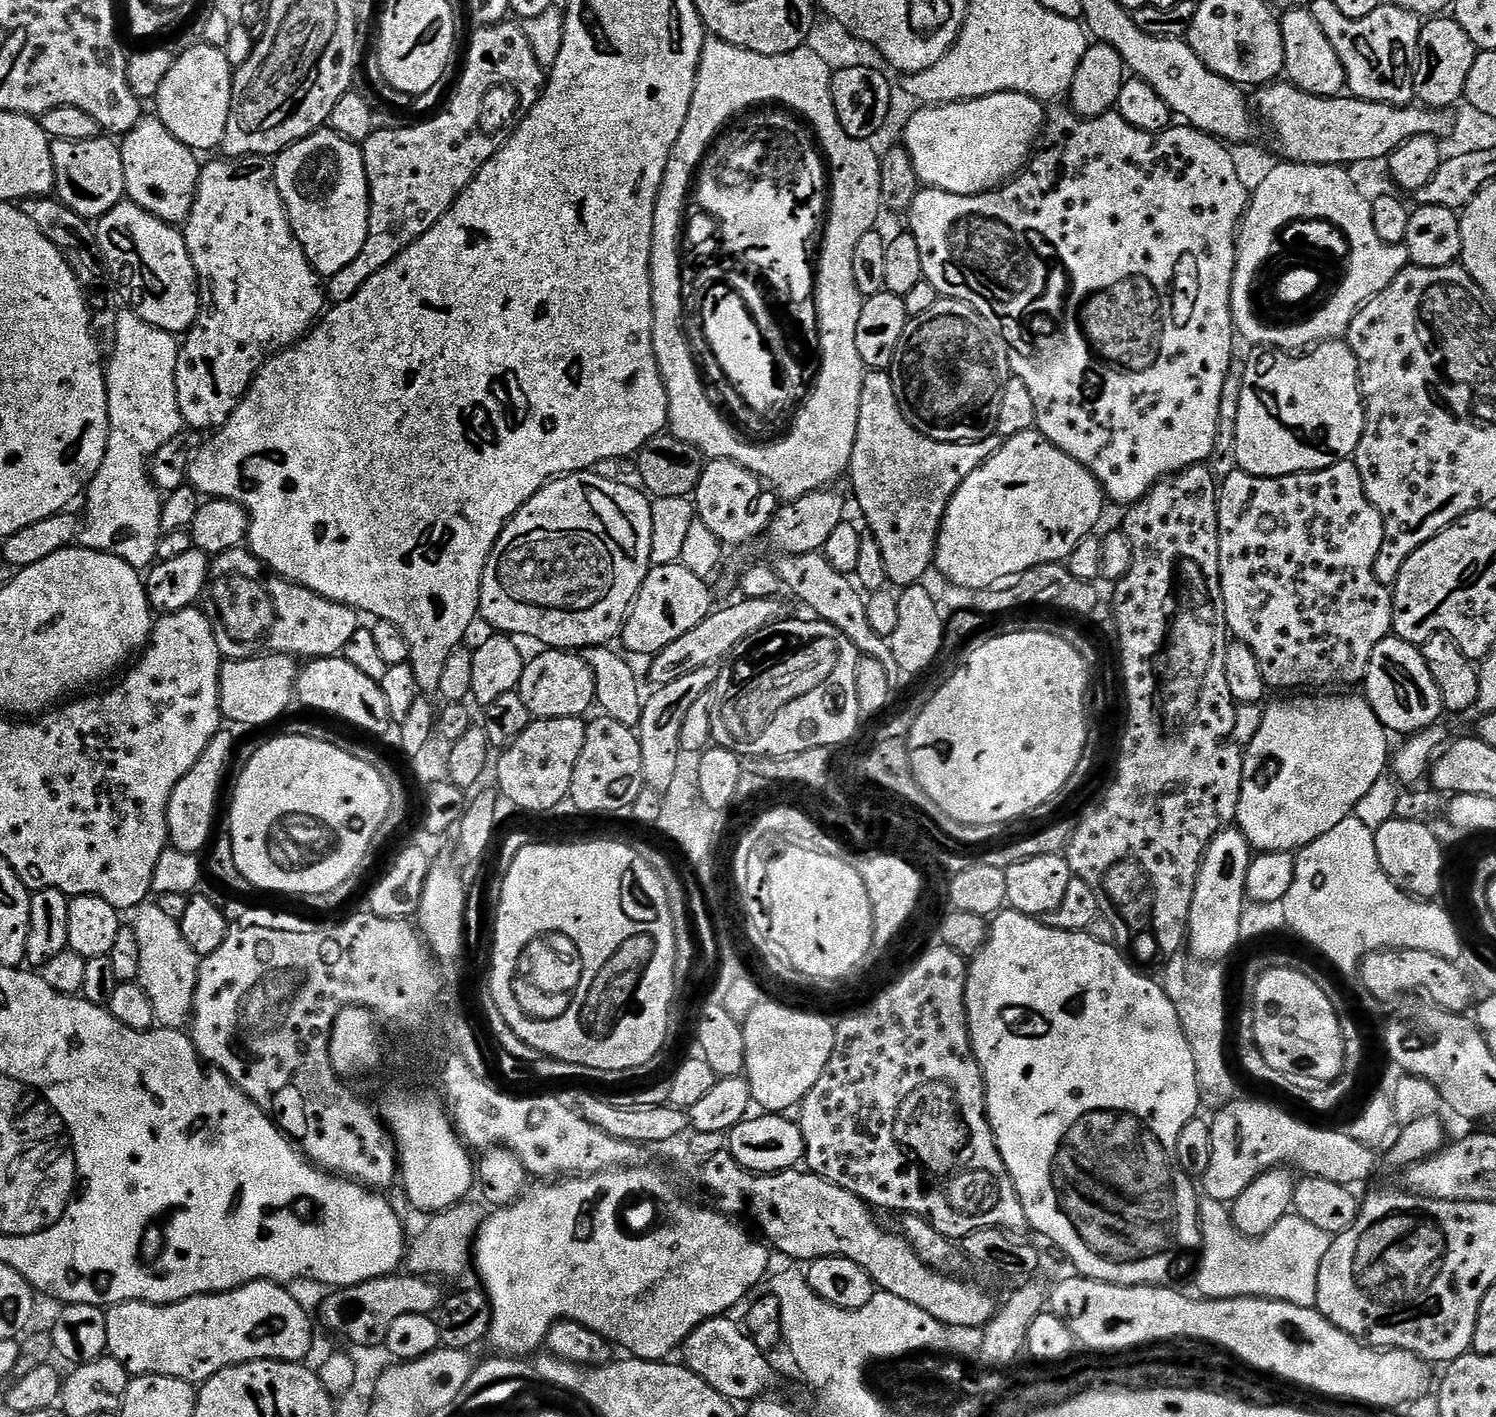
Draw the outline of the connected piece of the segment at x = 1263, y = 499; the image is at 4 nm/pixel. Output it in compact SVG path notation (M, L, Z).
M1355 459L1339 460L1337 464L1329 468L1323 468L1321 472L1299 472L1289 476L1252 476L1248 472L1237 470L1223 477L1222 483L1218 488L1218 503L1220 505L1218 510L1218 526L1220 527L1220 585L1222 586L1222 598L1224 599L1228 630L1239 643L1250 646L1250 650L1254 650L1254 658L1258 658L1258 670L1262 670L1262 678L1265 685L1269 689L1281 688L1284 691L1281 693L1284 694L1296 694L1301 690L1348 690L1351 689L1348 688L1351 684L1359 685L1368 674L1370 658L1374 658L1374 646L1378 646L1378 642L1382 642L1386 637L1393 635L1393 630L1392 594L1389 585L1378 582L1378 578L1374 574L1374 558L1378 558L1378 550L1382 550L1382 542L1384 541L1384 523L1382 522L1382 514L1378 514L1376 507L1366 499L1366 490L1362 486L1362 474L1358 474L1358 466Z

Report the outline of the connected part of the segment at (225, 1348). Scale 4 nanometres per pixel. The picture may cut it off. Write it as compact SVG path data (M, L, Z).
M255 1280L229 1292L186 1298L177 1304L147 1304L133 1300L113 1304L106 1312L107 1355L122 1362L132 1376L182 1378L193 1386L203 1384L223 1368L232 1368L235 1364L249 1364L255 1360L307 1361L312 1348L312 1320L288 1291L283 1284Z

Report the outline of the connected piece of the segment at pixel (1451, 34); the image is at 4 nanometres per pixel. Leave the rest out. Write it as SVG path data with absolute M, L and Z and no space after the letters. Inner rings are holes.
M1428 18L1420 25L1420 56L1416 59L1414 74L1415 99L1423 107L1437 110L1448 110L1464 100L1466 78L1474 67L1474 58L1478 51L1474 42L1470 42L1470 34L1458 26L1454 18Z

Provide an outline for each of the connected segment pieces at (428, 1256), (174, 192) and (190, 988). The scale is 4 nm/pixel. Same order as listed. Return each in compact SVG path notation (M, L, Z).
M461 1202L445 1212L435 1213L432 1220L416 1237L411 1237L406 1248L406 1272L409 1276L422 1276L425 1278L437 1278L441 1276L444 1280L457 1280L461 1289L473 1287L474 1284L474 1241L476 1233L484 1222L485 1213L473 1202Z
M152 114L145 115L140 119L138 126L134 126L134 130L119 141L119 146L122 154L122 166L126 174L124 191L127 199L133 204L142 206L142 210L154 214L154 218L158 218L162 222L173 226L183 225L184 221L188 219L196 197L196 187L202 167L201 161L196 161L199 160L197 153L182 142L178 142L178 138L174 138L174 134L170 134L162 121Z
M159 903L141 904L134 916L136 921L131 921L130 927L138 934L138 946L142 950L138 983L146 990L150 1006L154 1006L156 1024L161 1028L187 1029L192 1018L201 957L190 950L186 938L182 938L180 921L162 914Z

